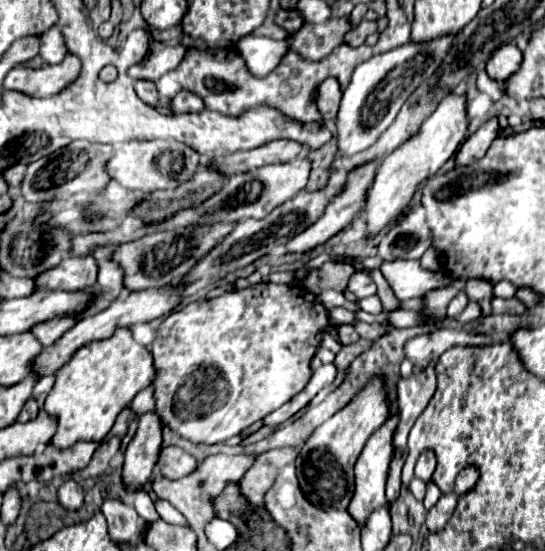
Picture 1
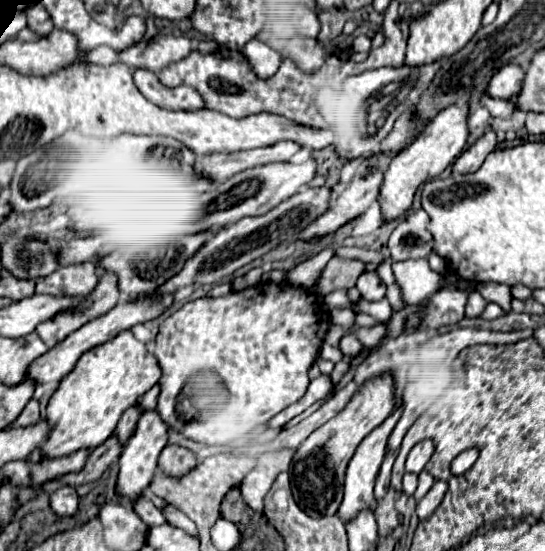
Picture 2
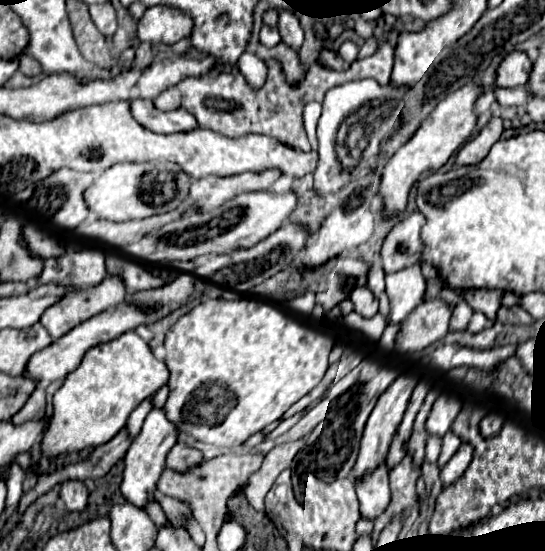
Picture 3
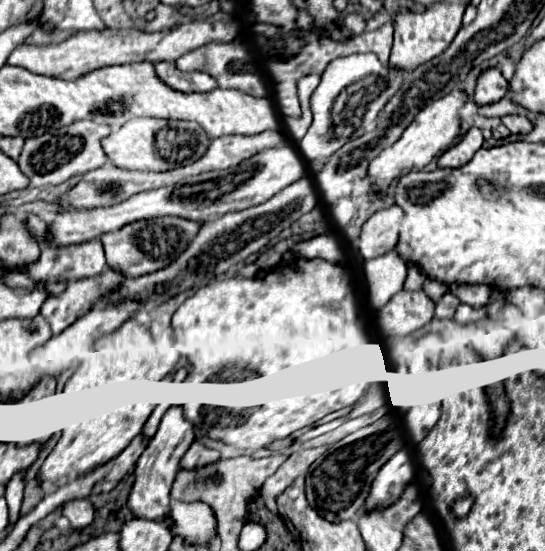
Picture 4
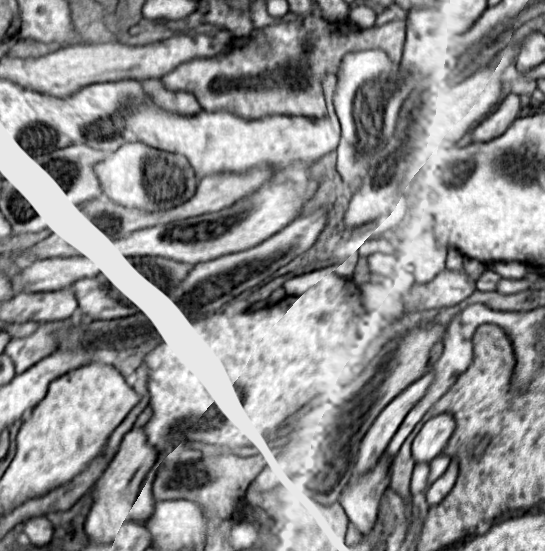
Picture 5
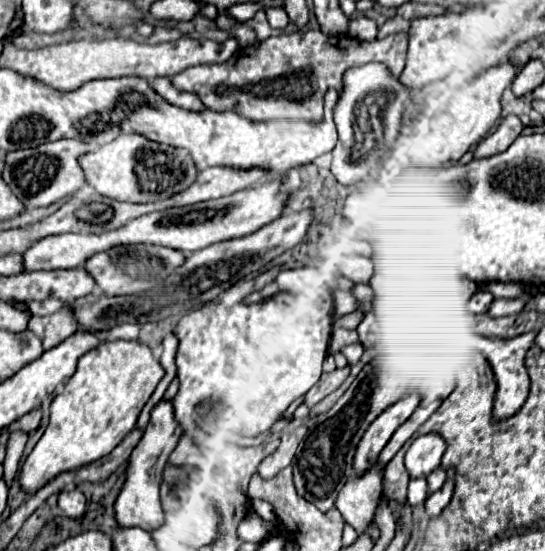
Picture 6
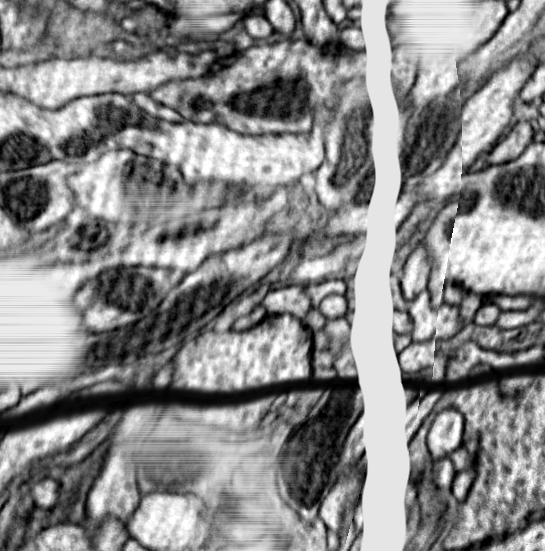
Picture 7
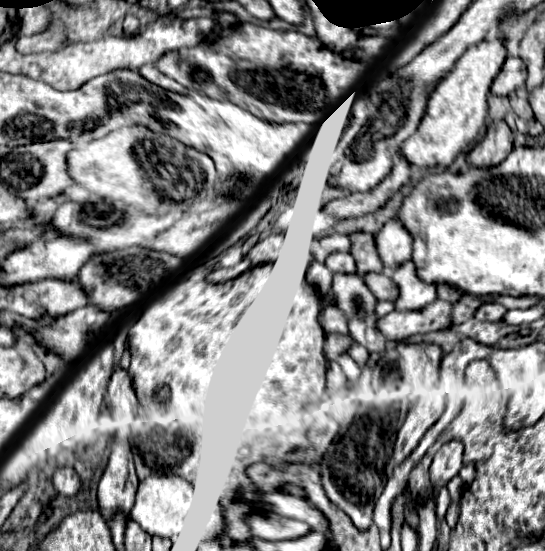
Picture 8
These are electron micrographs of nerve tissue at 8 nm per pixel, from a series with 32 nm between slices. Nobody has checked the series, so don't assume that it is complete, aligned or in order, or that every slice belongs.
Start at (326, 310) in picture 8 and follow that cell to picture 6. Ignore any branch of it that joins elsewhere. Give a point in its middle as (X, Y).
(353, 321)

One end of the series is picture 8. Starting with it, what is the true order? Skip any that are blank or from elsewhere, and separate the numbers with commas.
8, 7, 6, 5, 4, 3, 2, 1

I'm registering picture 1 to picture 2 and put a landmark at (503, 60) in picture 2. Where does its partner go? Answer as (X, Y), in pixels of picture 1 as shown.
(503, 43)

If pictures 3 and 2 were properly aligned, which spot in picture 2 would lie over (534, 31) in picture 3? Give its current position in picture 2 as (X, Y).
(528, 47)

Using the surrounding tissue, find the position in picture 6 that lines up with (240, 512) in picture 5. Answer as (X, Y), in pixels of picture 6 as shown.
(243, 507)

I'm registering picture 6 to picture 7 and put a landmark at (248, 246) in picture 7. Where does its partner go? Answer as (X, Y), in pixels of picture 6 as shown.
(258, 230)

